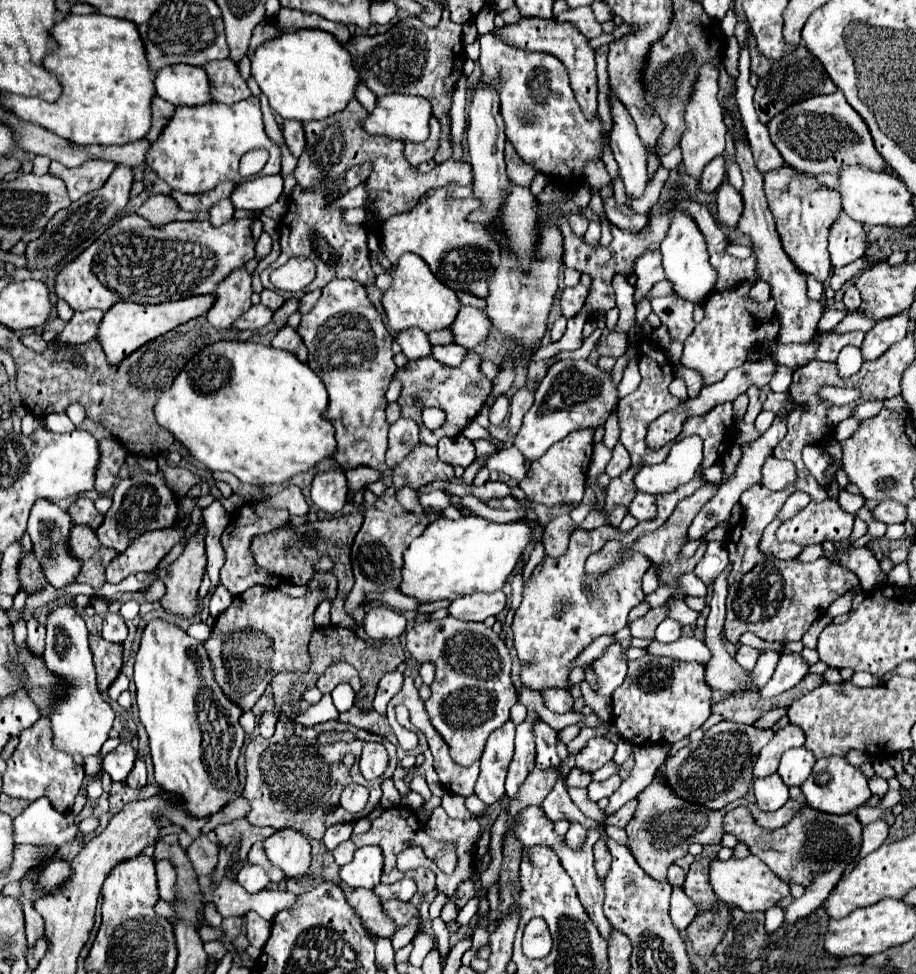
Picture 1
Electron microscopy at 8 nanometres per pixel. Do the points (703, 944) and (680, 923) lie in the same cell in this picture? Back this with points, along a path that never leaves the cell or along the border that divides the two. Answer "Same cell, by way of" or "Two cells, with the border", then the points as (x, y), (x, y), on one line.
Two cells, with the border (683, 887), (685, 894), (697, 907), (695, 919), (685, 930)

